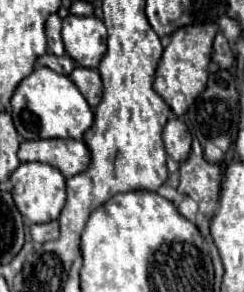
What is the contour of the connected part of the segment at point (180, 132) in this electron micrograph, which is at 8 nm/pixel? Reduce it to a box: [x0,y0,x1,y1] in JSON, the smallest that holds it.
[163,119,191,163]

